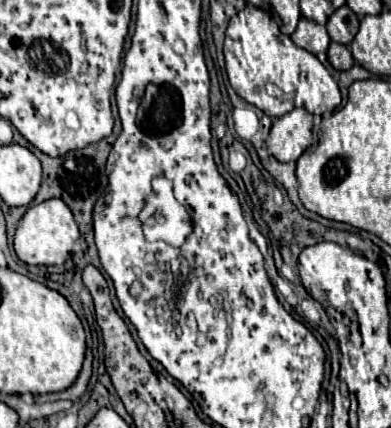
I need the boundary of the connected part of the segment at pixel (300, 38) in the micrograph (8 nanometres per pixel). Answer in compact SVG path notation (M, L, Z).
M301 18L297 24L297 30L291 34L291 40L295 40L297 46L309 50L311 54L325 54L329 48L329 34L325 30L325 26Z

